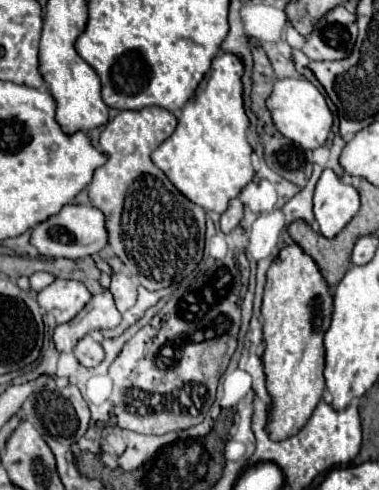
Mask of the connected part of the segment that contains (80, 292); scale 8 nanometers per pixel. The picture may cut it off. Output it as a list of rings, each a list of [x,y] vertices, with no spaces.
[[[54,279],[38,293],[38,303],[54,315],[56,323],[66,323],[90,301],[90,297],[90,291],[80,281]]]

